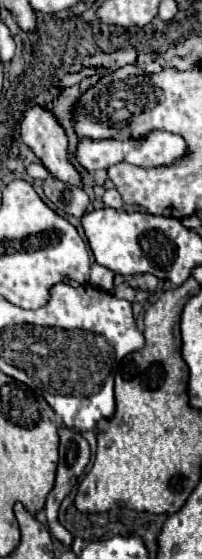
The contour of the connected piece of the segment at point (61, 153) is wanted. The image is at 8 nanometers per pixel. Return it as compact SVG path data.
M35 107L35 111L25 111L21 137L27 147L43 161L43 165L51 171L53 177L83 187L79 173L69 163L67 153L67 135L59 121L51 115L51 111L43 111L43 107Z

